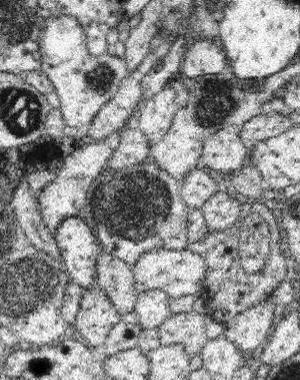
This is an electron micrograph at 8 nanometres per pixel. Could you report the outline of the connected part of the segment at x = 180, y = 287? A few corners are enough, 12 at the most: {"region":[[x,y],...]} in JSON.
{"region":[[150,250],[133,266],[136,289],[204,293],[204,256]]}

